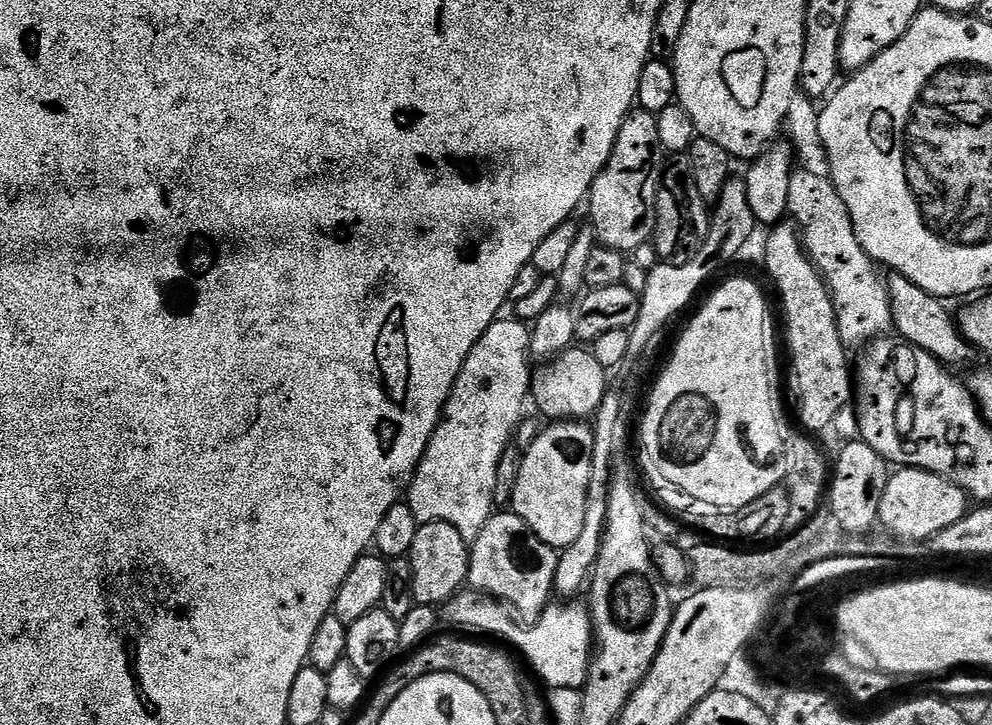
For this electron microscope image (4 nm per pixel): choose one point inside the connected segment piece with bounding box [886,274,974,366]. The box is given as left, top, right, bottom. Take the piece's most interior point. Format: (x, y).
(921, 318)

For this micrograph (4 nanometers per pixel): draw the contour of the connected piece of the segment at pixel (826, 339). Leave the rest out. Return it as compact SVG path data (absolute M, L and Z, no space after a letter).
M781 222L769 232L772 233L764 244L764 264L784 303L782 328L788 331L788 356L792 359L792 392L796 395L796 408L800 411L801 422L805 424L803 427L809 433L831 429L836 416L849 407L854 396L850 356L848 360L846 345L840 341L832 295L804 251L804 241L797 225Z

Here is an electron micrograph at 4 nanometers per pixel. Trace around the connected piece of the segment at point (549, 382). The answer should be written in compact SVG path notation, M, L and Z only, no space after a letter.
M573 346L567 348L562 355L556 356L553 360L541 363L532 373L532 386L530 389L530 400L534 405L535 411L541 417L547 418L549 421L557 420L583 420L595 417L596 411L602 406L602 398L610 390L608 384L609 373L598 362L598 358L594 358L594 354L584 346Z

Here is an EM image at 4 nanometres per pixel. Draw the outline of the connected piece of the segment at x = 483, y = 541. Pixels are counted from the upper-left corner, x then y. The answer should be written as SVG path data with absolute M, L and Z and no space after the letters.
M500 510L488 519L482 534L471 541L468 584L477 592L485 592L509 605L516 604L517 613L536 618L548 607L553 595L557 555L557 549L535 536L522 517L511 510Z

